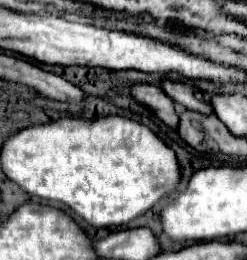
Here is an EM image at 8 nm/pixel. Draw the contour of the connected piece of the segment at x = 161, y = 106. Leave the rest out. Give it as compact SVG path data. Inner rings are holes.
M132 83L128 85L130 95L142 103L144 107L148 107L150 111L156 113L158 119L162 119L168 127L176 129L176 111L174 111L174 101L168 99L168 95L158 87L158 85L150 85L150 83Z

